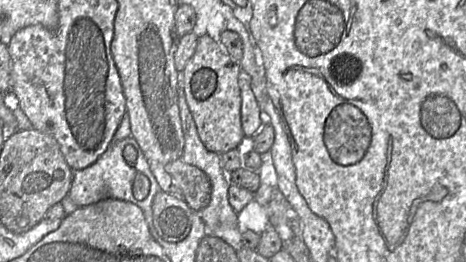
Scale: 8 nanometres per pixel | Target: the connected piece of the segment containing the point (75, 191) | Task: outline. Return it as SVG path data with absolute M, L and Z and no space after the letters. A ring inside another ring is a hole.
M130 136L123 140L113 141L107 151L95 163L82 170L74 171L68 196L78 207L87 206L107 198L125 200L138 206L139 202L144 201L144 199L137 200L133 194L133 184L138 172L144 176L148 175L149 192L151 188L149 177L153 173L136 139ZM127 145L132 145L137 151L137 159L134 164L129 164L124 159L123 150Z

